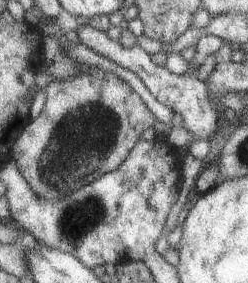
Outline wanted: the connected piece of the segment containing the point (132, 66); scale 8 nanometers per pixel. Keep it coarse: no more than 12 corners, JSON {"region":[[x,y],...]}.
{"region":[[78,27],[79,44],[128,69],[178,113],[192,140],[217,131],[220,106],[194,74],[169,73],[138,45]]}

